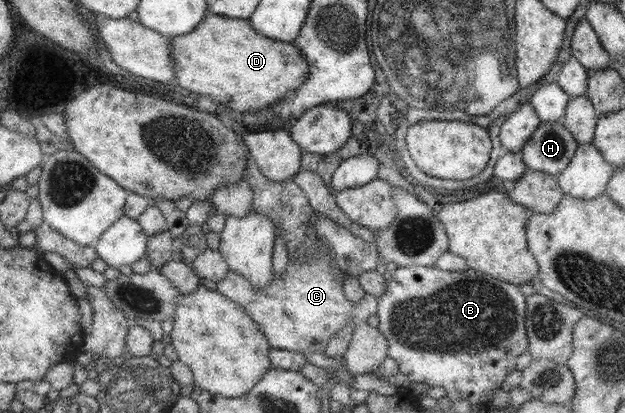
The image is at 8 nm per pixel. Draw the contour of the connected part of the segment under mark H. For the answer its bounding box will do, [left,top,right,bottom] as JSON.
[520,121,576,177]

